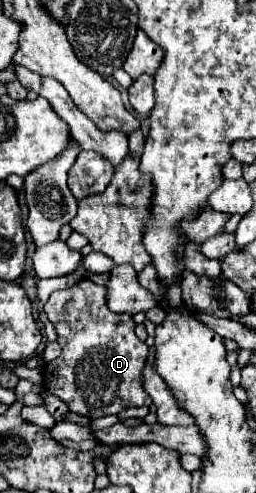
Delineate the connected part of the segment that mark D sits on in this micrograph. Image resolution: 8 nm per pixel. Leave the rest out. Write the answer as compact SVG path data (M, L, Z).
M89 279L75 283L69 289L53 291L43 311L53 323L57 333L57 343L61 345L61 355L43 367L45 387L67 403L69 411L97 419L103 415L121 413L125 407L149 407L151 397L143 389L143 369L147 363L147 343L135 335L135 321L127 313L114 313L105 303L107 287L95 285Z

